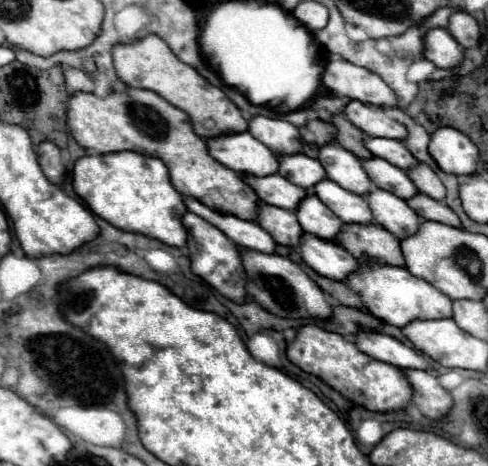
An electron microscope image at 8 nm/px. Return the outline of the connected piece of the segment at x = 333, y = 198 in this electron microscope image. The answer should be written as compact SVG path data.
M319 181L315 195L345 223L375 223L365 197L339 187L335 181Z

